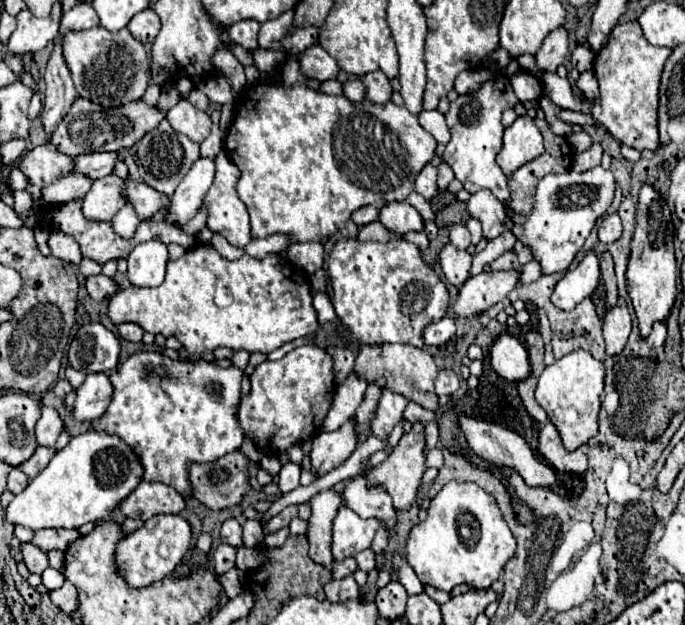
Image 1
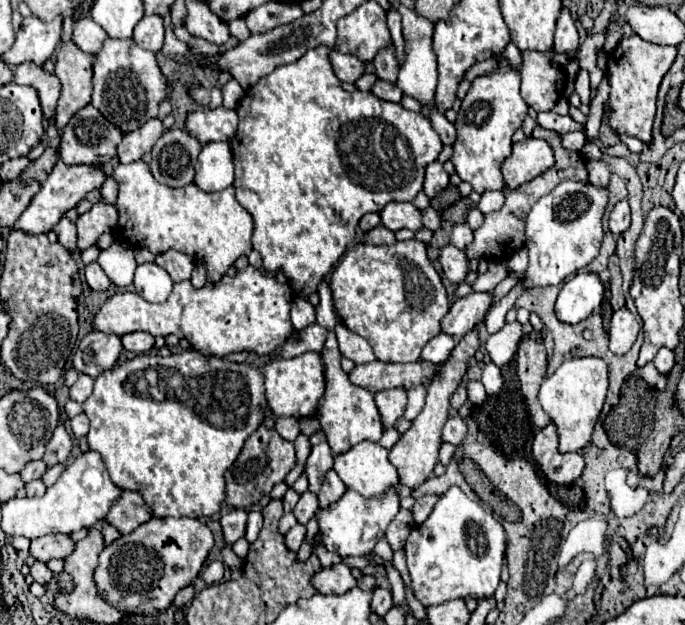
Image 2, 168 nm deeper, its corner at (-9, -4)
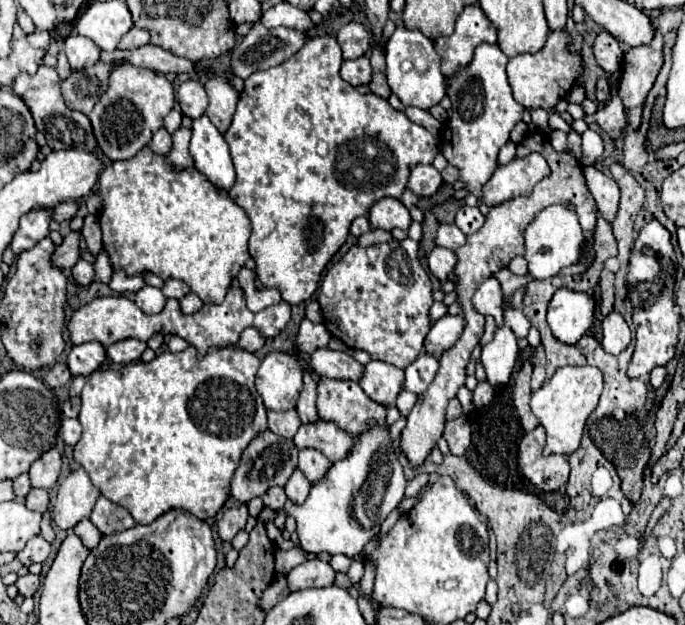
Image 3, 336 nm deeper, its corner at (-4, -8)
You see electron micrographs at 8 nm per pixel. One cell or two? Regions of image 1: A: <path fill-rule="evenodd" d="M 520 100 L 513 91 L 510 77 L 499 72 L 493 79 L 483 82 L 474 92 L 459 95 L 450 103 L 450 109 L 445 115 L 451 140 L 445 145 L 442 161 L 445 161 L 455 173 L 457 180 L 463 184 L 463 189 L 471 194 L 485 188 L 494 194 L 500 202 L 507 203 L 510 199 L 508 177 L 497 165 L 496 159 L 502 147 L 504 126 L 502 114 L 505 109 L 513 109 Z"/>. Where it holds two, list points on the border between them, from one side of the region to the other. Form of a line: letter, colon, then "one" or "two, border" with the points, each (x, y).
A: one

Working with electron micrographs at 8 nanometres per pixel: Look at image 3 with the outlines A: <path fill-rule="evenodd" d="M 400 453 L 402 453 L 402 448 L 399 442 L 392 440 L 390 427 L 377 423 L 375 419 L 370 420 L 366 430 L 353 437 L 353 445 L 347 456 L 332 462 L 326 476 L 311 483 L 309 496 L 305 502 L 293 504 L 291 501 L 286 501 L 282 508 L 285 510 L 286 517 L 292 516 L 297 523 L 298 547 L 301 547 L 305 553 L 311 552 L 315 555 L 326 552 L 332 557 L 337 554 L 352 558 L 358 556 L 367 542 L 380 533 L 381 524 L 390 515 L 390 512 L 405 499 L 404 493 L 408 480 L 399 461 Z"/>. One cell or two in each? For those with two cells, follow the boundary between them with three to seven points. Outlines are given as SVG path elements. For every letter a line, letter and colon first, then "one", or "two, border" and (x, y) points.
A: one

